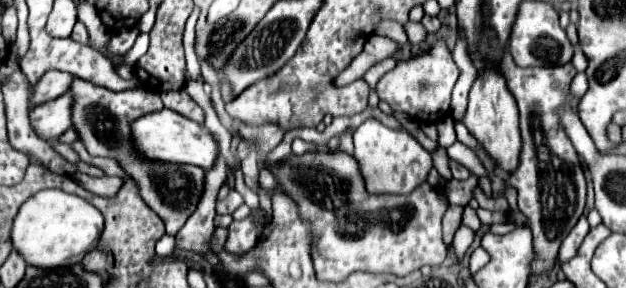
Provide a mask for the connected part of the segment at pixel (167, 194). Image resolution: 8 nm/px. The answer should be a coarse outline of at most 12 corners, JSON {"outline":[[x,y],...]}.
{"outline":[[75,79],[73,127],[89,155],[115,159],[175,235],[205,169],[151,161],[131,123],[163,109],[147,87]]}

